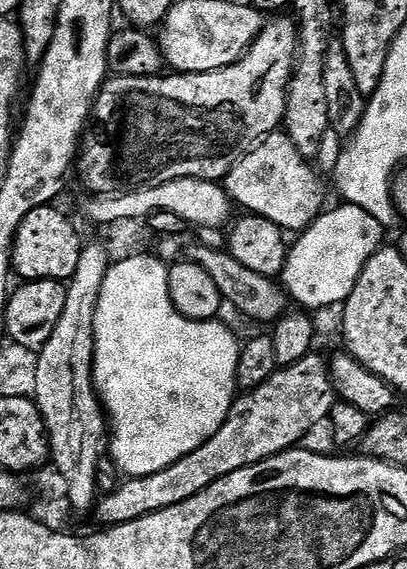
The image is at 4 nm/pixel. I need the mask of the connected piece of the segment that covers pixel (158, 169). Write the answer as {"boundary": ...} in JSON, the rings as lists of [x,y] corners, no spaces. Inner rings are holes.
{"boundary":[[[271,17],[264,22],[262,31],[255,36],[251,46],[243,53],[243,58],[238,59],[233,65],[222,67],[209,73],[163,73],[160,75],[146,75],[145,77],[133,77],[132,75],[117,75],[108,78],[99,90],[99,96],[91,107],[89,122],[85,128],[85,141],[80,142],[77,152],[77,171],[79,167],[79,179],[91,190],[92,196],[115,195],[118,191],[136,191],[142,187],[161,185],[165,181],[174,179],[209,179],[222,180],[233,169],[233,165],[239,160],[239,156],[255,146],[266,135],[274,135],[280,130],[285,101],[287,100],[287,86],[291,83],[291,72],[295,69],[295,60],[299,50],[299,32],[294,18],[279,19],[283,17]],[[107,139],[112,139],[111,147],[115,155],[106,155],[103,150],[107,147]]]}

